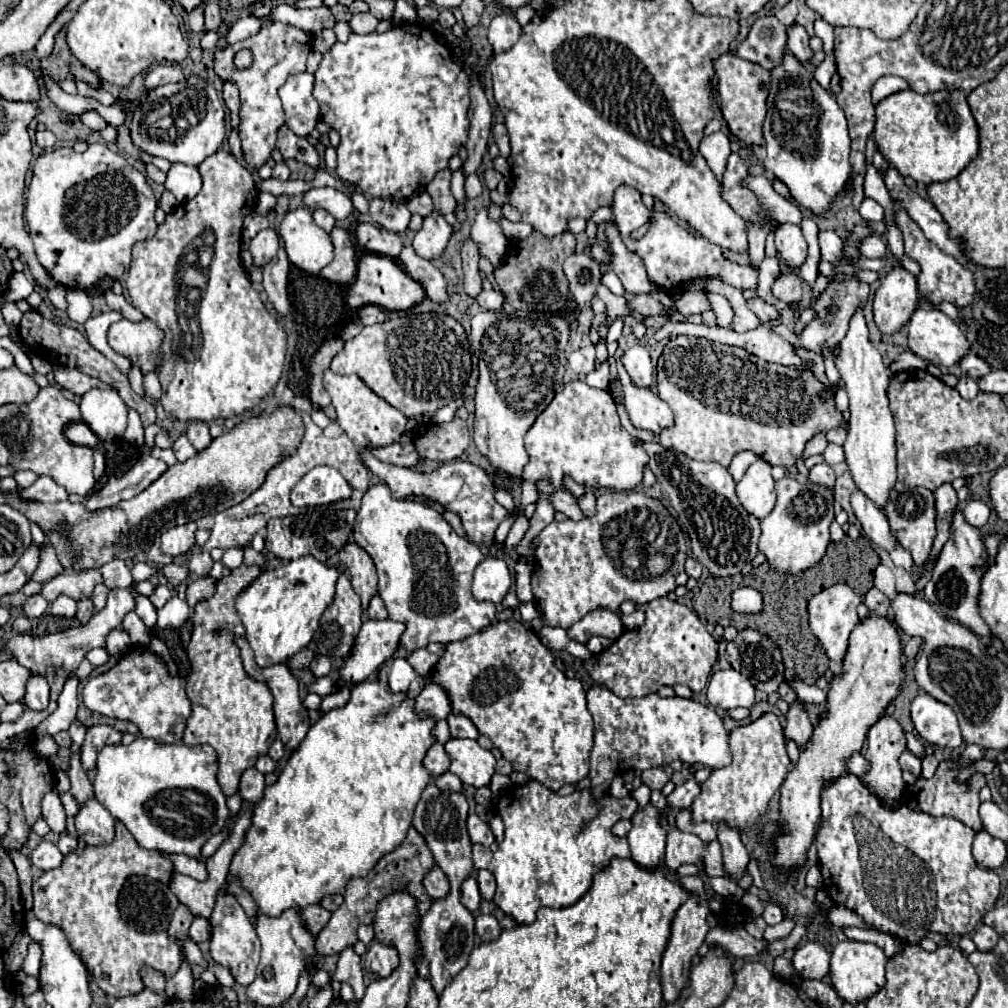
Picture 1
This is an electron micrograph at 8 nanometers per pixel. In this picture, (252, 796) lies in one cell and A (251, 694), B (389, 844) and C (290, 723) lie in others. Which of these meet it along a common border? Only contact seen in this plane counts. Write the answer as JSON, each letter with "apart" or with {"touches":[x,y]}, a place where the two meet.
{"A":{"touches":[240,778]},"B":{"touches":[262,796]},"C":"apart"}

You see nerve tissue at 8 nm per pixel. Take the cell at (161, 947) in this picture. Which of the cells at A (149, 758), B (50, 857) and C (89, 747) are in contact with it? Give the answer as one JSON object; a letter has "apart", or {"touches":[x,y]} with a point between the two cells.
{"A":{"touches":[136,840]},"B":{"touches":[57,866]},"C":"apart"}

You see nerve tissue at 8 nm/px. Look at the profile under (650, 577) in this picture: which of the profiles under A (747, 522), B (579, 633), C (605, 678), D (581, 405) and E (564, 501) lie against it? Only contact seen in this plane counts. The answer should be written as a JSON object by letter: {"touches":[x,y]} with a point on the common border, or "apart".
{"A":{"touches":[683,529]},"B":{"touches":[593,610]},"C":{"touches":[654,600]},"D":{"touches":[617,489]},"E":{"touches":[574,519]}}

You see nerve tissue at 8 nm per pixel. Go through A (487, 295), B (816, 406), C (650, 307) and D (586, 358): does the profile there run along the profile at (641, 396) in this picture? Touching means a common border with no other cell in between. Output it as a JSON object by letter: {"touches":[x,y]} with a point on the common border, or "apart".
{"A":"apart","B":{"touches":[672,412]},"C":"apart","D":"apart"}

